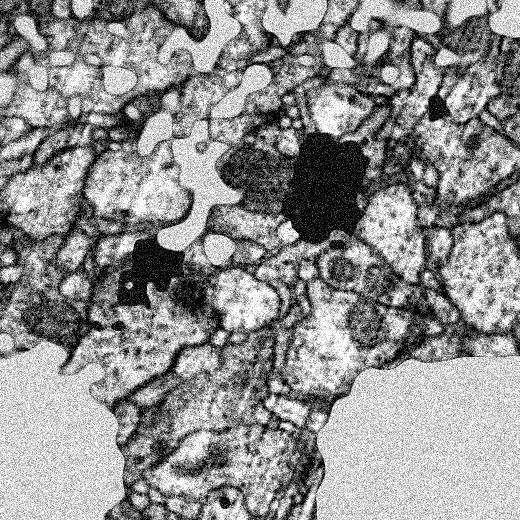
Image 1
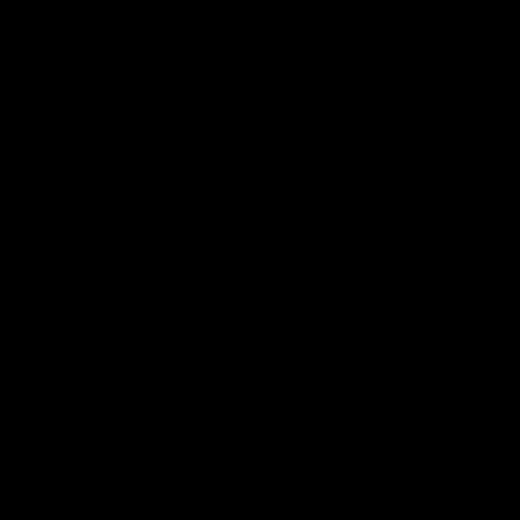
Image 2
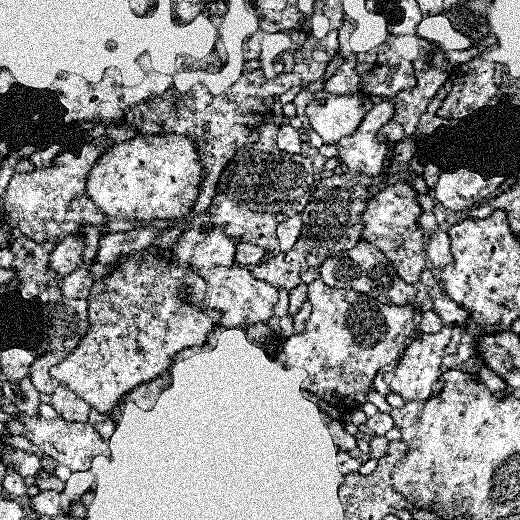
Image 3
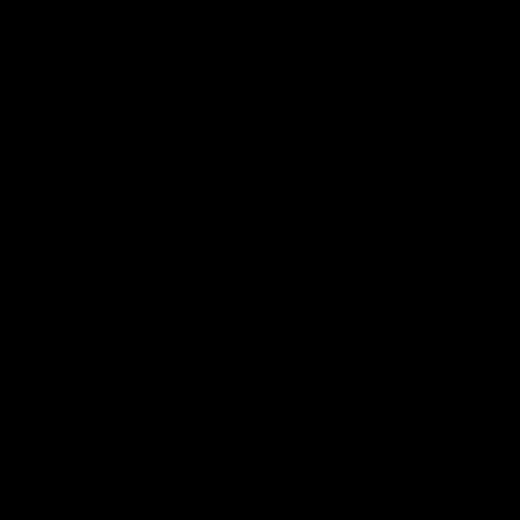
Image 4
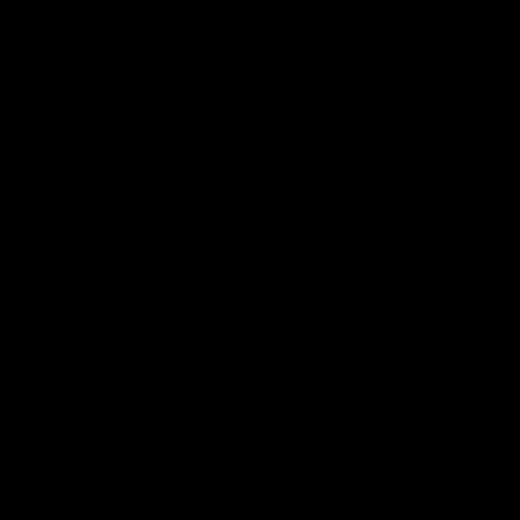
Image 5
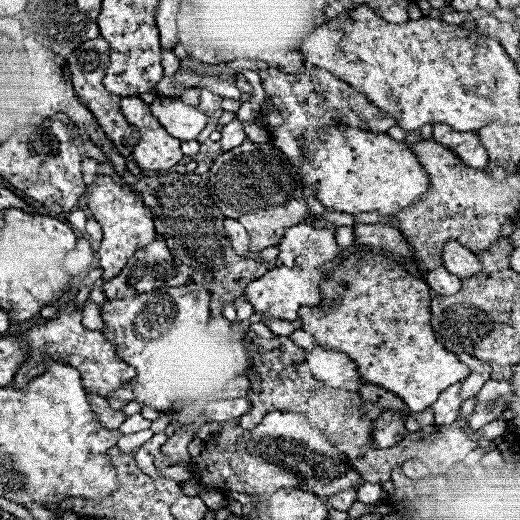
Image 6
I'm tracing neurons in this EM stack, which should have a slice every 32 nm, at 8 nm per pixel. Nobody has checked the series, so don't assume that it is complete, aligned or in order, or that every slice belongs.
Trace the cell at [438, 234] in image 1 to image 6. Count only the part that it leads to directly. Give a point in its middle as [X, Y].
[76, 261]

